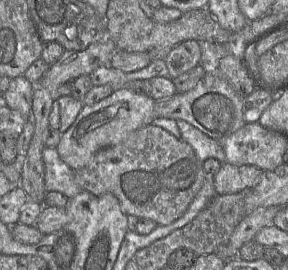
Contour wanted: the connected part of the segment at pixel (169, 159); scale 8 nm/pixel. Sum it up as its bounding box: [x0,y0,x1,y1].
[75,125,206,225]

